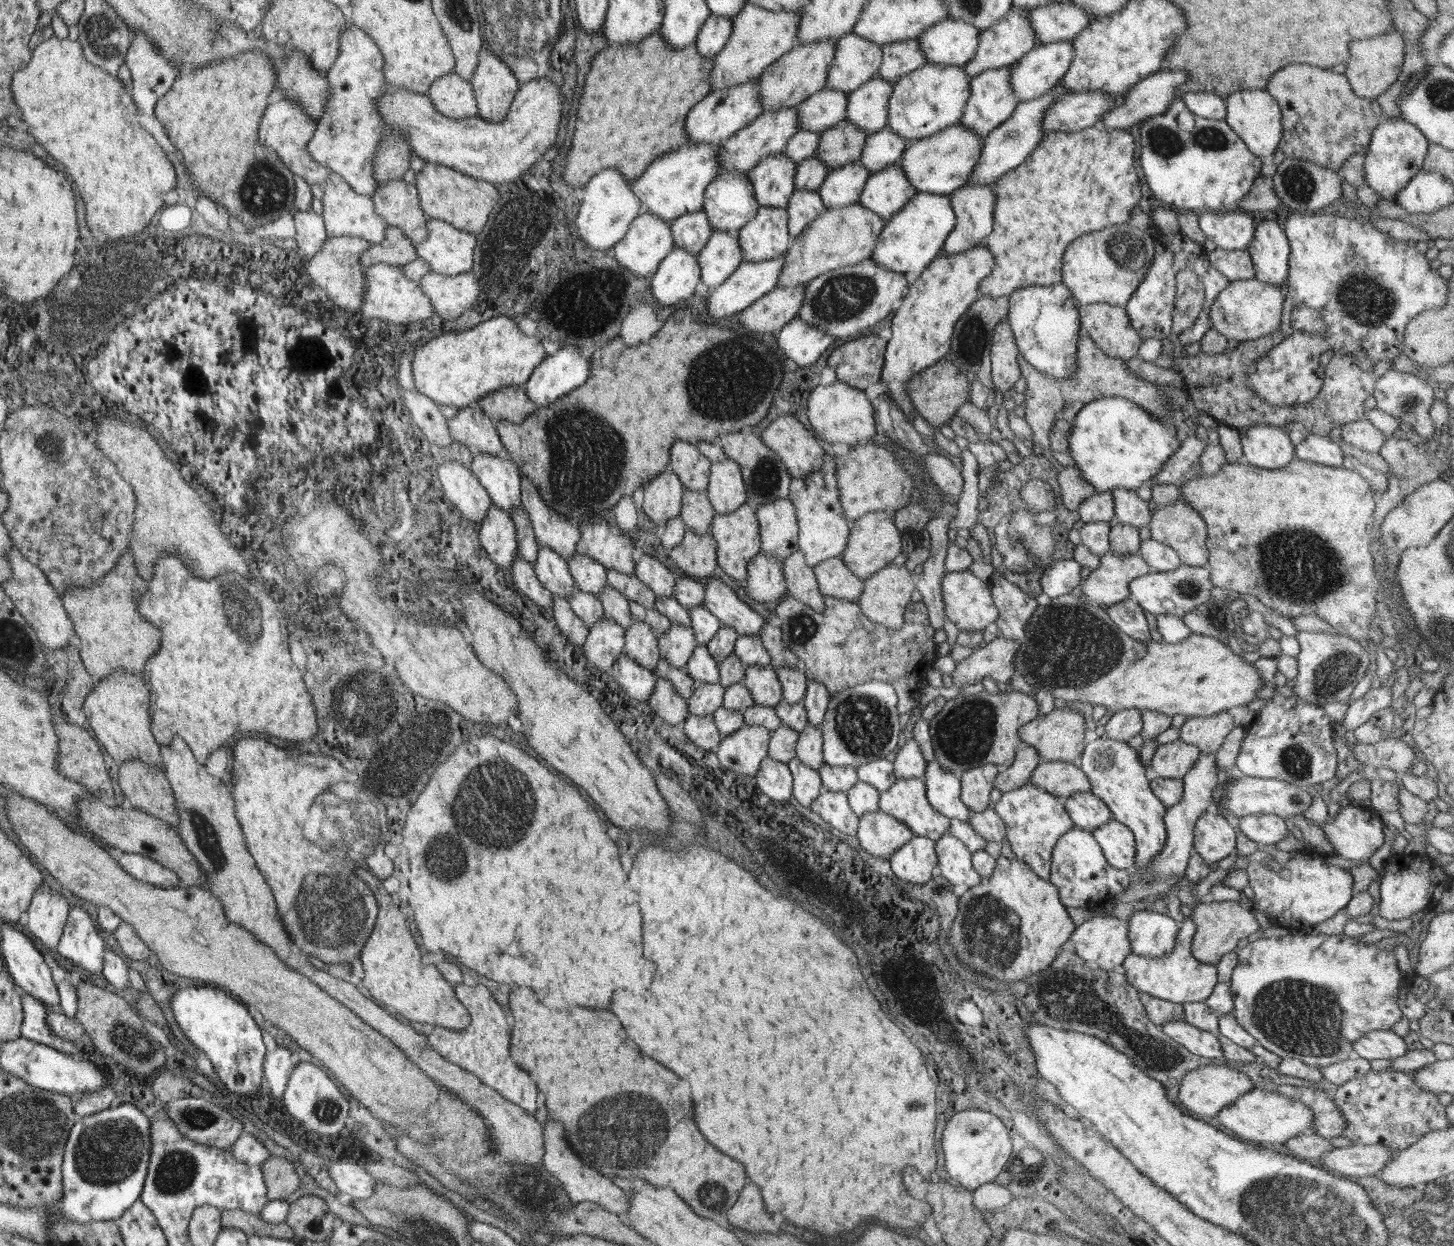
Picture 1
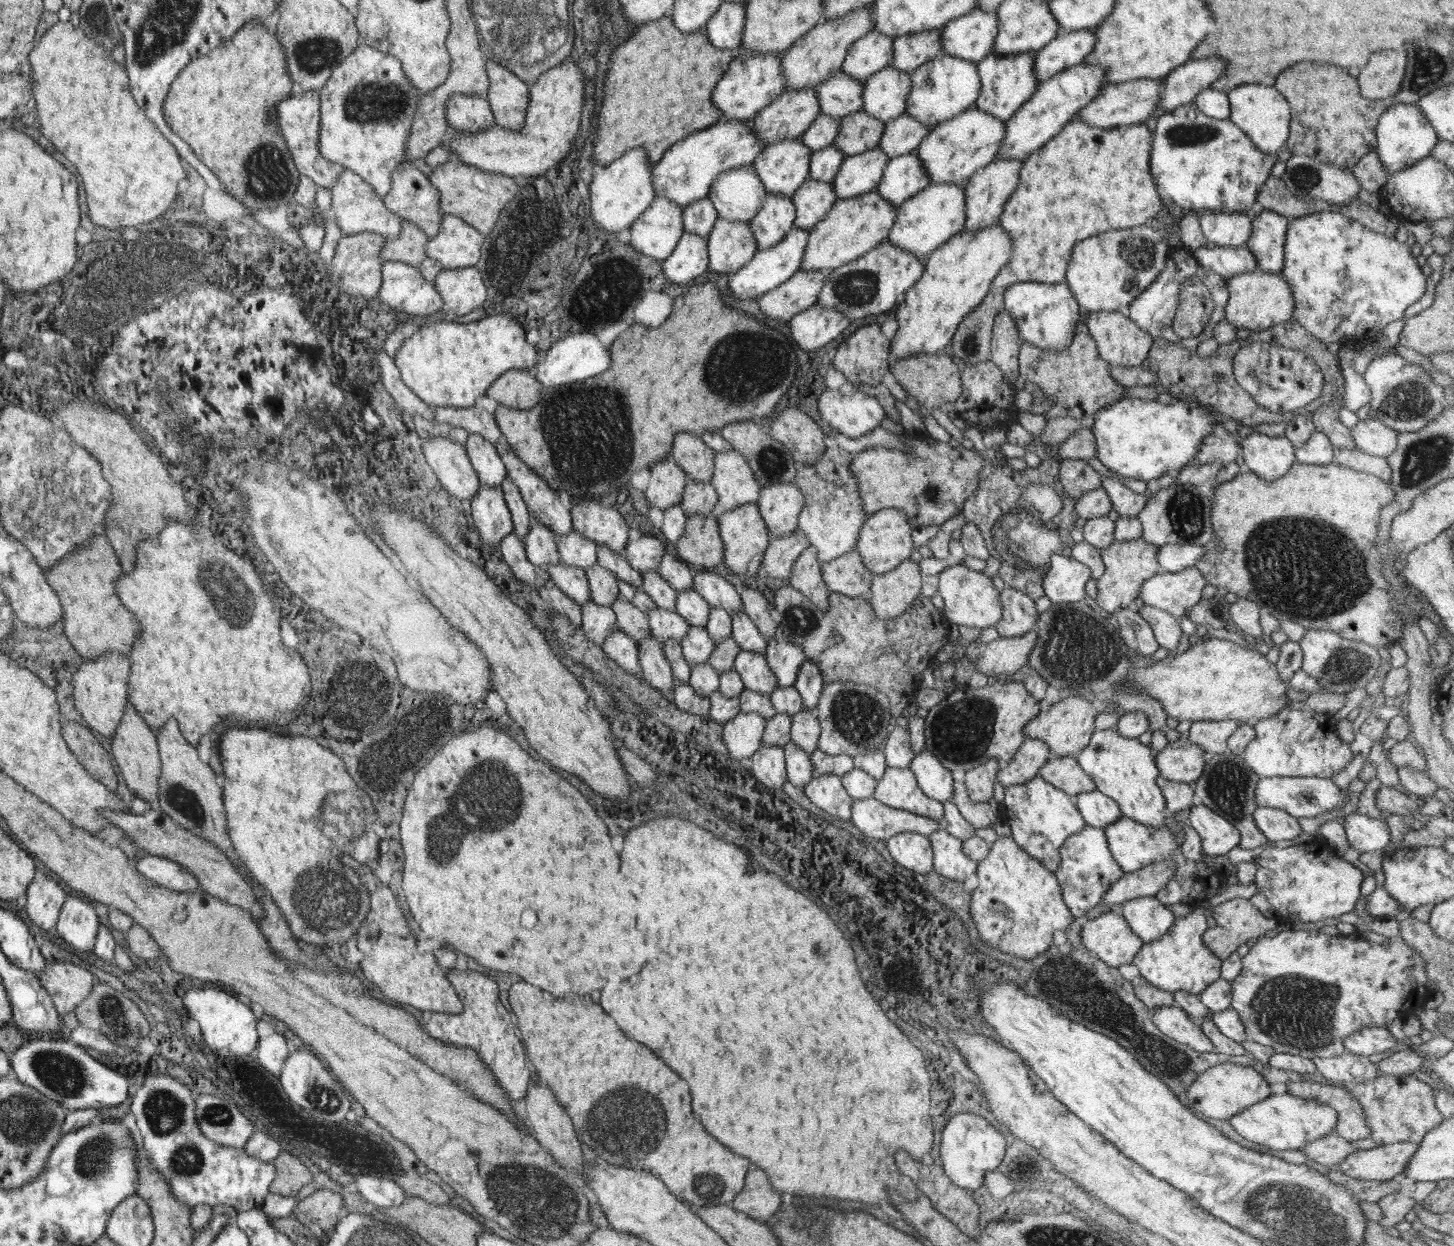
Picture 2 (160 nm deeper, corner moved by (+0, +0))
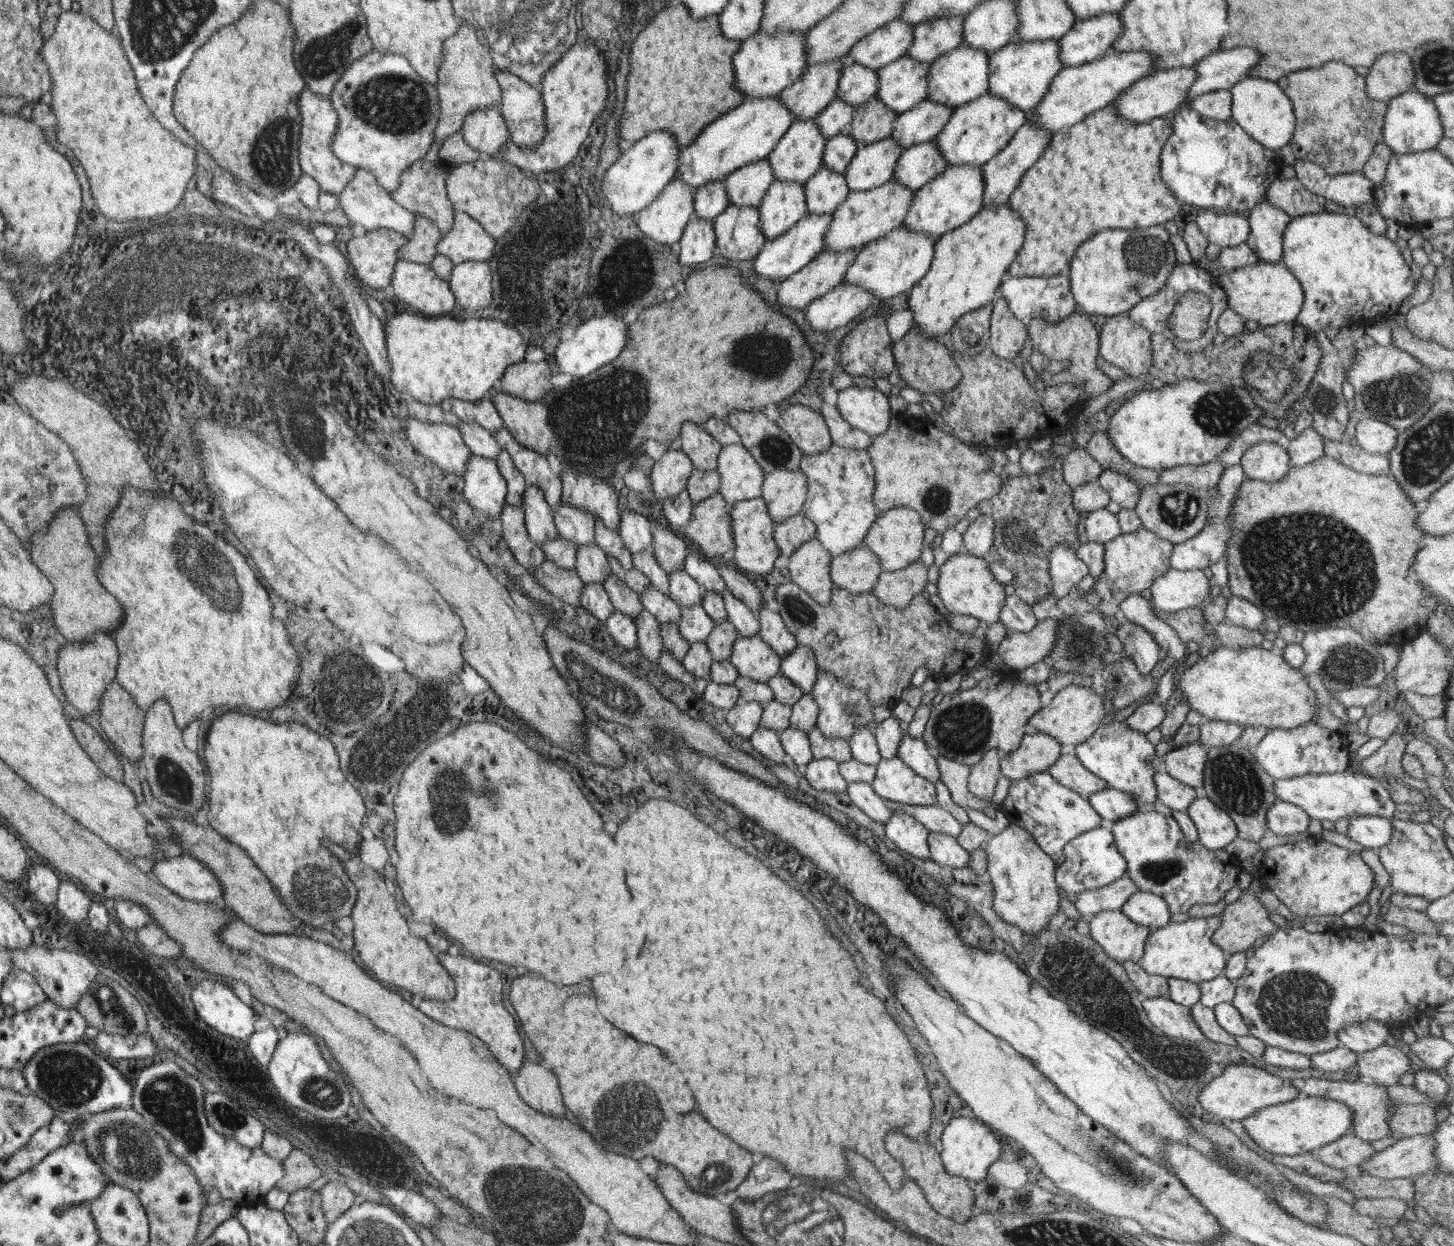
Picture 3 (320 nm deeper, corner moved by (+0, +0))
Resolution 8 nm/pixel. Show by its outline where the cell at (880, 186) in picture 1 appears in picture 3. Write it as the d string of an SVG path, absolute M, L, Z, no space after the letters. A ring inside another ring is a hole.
M934 141L923 142L903 149L899 156L893 178L898 184L918 191L943 173L949 164Z

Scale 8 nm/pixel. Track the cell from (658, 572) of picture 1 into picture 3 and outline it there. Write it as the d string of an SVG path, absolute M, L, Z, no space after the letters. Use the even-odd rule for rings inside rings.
M632 510L620 513L618 534L630 554L638 554L642 550L648 550L654 546L652 526L648 518L644 517L643 511Z

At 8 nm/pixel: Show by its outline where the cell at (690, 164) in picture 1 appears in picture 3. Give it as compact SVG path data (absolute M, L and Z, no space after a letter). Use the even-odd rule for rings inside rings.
M777 96L744 101L712 122L692 144L683 146L674 180L682 179L692 190L722 179L747 164L766 159L793 123L792 114Z

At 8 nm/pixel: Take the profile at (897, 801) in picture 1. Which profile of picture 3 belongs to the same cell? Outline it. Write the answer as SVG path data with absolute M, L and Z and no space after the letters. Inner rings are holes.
M881 758L871 787L876 794L903 805L936 805L935 784L916 774L901 758Z

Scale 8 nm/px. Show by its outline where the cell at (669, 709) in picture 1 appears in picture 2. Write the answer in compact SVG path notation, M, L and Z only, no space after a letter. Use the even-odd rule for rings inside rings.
M651 632L639 642L637 649L640 675L647 684L657 688L666 698L672 699L673 672L659 640Z

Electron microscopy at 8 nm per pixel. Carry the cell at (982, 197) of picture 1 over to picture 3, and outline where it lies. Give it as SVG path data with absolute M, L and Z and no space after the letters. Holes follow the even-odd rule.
M1025 122L994 158L991 158L985 165L981 165L982 178L984 178L982 209L987 206L998 206L1009 202L1010 196L1020 185L1024 173L1042 156L1044 149L1051 141L1052 135L1052 133L1042 130L1042 128L1036 128L1034 122Z

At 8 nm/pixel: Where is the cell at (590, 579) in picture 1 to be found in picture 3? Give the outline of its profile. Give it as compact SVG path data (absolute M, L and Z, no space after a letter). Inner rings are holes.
M562 498L553 517L558 535L570 540L577 550L595 541L595 518L584 509L565 503Z

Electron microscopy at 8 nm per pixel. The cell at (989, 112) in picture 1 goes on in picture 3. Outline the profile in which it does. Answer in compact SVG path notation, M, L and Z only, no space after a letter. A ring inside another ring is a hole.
M1015 39L1002 49L991 53L988 58L988 93L996 98L1006 99L1028 114L1044 99L1052 79L1065 68L1058 58L1058 44L1059 41L1053 40L1022 42Z

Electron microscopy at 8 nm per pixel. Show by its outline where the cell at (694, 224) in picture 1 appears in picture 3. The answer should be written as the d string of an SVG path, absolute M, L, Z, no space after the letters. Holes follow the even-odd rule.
M726 177L708 182L698 188L694 194L694 216L712 221L724 212L724 209L729 205L724 179Z

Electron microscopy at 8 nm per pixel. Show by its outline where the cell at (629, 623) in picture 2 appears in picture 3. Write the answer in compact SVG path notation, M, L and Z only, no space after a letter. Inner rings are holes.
M612 572L605 578L603 587L613 607L635 620L643 609L638 594L634 590L630 590L626 583Z

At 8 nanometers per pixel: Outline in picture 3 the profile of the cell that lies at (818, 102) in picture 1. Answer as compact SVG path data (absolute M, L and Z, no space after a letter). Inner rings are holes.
M844 61L838 79L836 99L846 101L856 109L875 98L878 93L878 74L866 66Z

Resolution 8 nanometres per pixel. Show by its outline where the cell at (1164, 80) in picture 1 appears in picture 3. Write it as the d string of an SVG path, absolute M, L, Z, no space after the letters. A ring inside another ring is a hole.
M1244 47L1218 50L1202 58L1202 60L1194 65L1194 69L1196 69L1196 81L1194 81L1194 84L1192 84L1192 87L1186 93L1187 104L1202 94L1212 93L1216 90L1230 91L1236 83L1246 78L1248 70L1254 69L1254 65L1256 65L1258 60L1260 60L1260 52L1258 50Z

